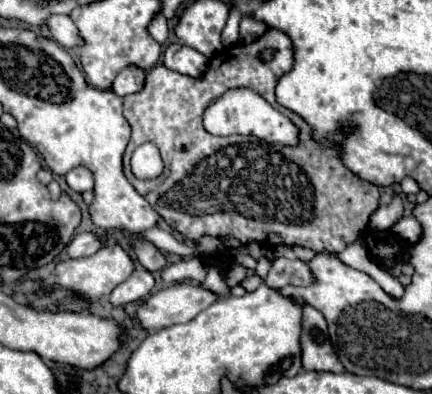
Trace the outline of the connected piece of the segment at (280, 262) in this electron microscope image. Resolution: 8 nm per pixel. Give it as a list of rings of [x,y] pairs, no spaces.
[[[278,257],[276,261],[272,261],[270,273],[264,281],[266,285],[272,285],[276,289],[286,287],[286,285],[296,285],[296,287],[306,287],[314,283],[312,271],[306,263],[302,261],[290,261],[286,257]]]

